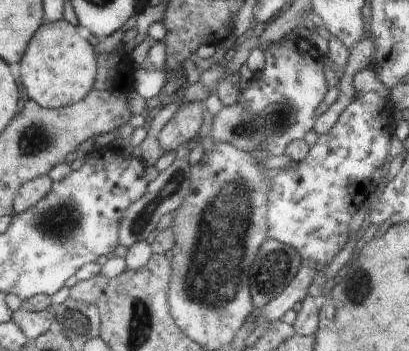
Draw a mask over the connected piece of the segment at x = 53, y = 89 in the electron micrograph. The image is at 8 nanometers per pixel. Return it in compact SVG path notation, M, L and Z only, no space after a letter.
M64 19L49 21L40 34L31 39L26 56L19 63L19 77L29 99L47 109L59 109L82 101L94 88L99 70L94 48Z

